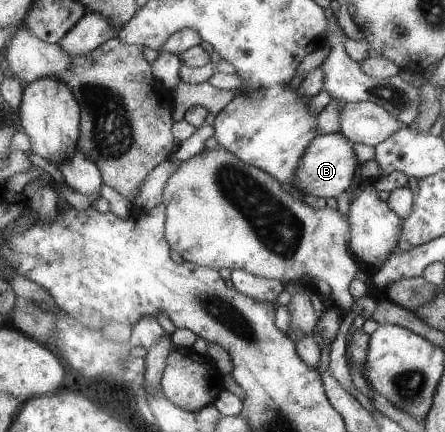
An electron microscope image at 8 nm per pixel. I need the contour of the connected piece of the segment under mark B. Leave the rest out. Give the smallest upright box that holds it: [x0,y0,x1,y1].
[292,132,360,199]

